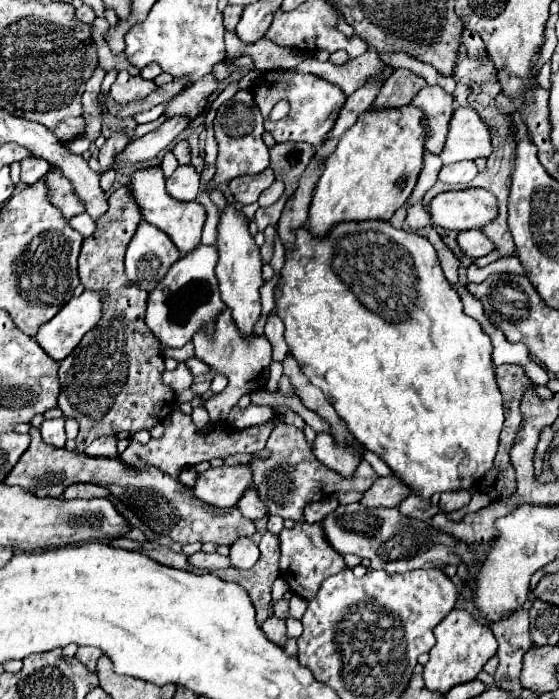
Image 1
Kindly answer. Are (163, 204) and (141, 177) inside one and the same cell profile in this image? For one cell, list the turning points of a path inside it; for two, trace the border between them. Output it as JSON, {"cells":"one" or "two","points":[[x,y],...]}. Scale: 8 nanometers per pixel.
{"cells":"one","points":[[151,191]]}

